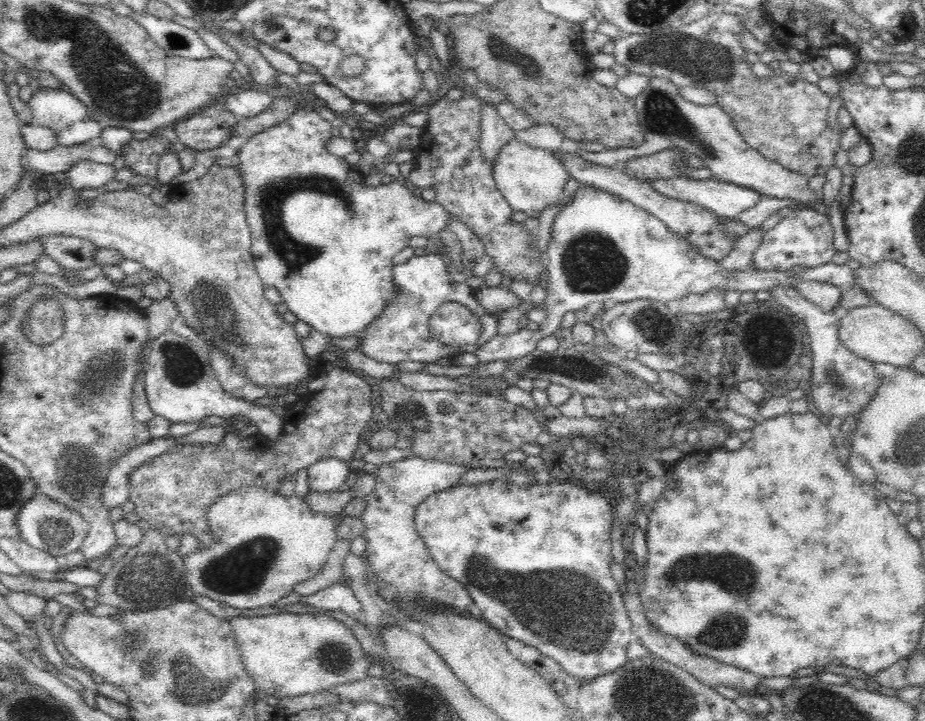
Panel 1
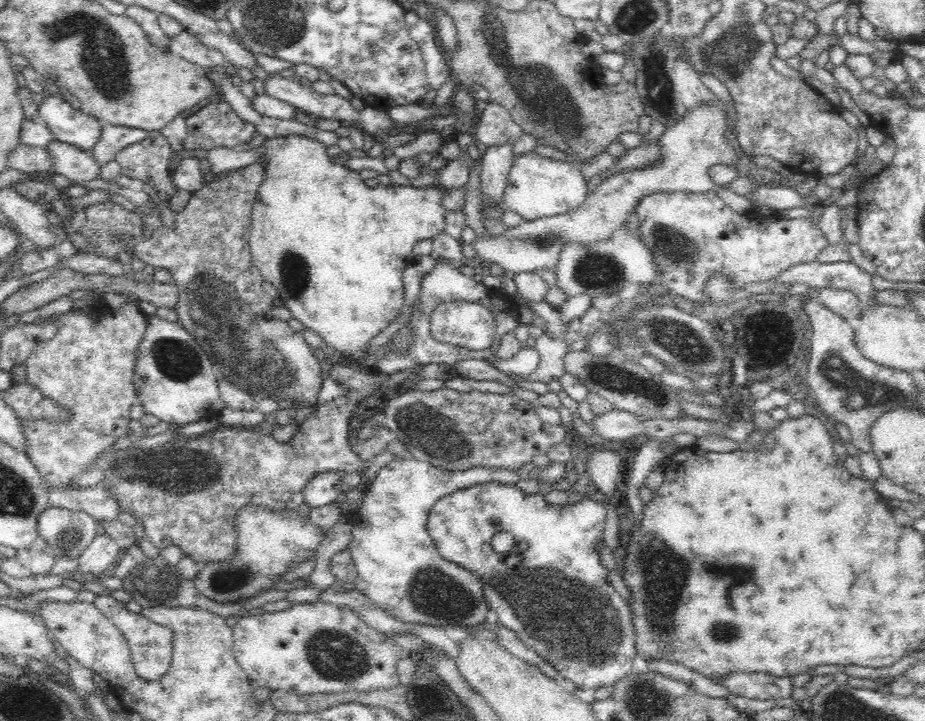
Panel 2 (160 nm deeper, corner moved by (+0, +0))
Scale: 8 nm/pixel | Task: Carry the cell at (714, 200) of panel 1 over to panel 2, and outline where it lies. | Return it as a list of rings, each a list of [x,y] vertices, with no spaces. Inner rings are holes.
[[[763,185],[753,198],[753,206],[758,204],[766,204],[770,208],[775,209],[775,212],[781,212],[793,208],[801,208],[808,211],[806,206],[807,195],[801,195],[796,188],[792,187],[777,187],[771,188]]]

